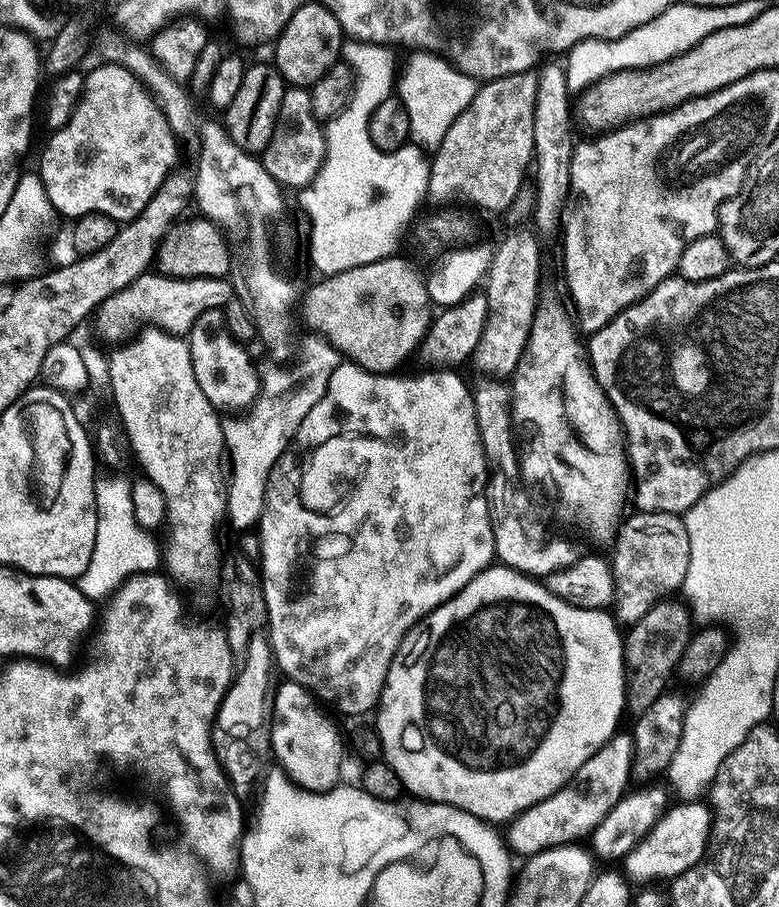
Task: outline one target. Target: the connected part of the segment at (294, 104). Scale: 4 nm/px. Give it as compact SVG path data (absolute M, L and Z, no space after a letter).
M285 87L282 106L274 126L274 134L264 147L262 163L266 171L285 189L299 190L311 181L325 154L324 128L311 110L311 94L307 88Z

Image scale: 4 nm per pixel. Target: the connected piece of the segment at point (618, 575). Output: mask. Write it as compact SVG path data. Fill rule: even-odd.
M639 510L633 513L621 523L614 537L616 557L610 560L616 583L614 616L624 626L637 624L661 600L679 593L690 562L690 538L683 519L677 513Z

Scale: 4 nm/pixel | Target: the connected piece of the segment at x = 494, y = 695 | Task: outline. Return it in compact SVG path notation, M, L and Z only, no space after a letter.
M503 566L483 568L476 577L458 594L442 602L433 612L421 618L402 638L390 670L386 674L384 688L380 691L380 703L375 709L374 727L380 735L383 759L398 774L400 787L409 797L418 800L432 800L435 804L449 804L466 810L480 820L497 822L511 821L512 817L525 812L530 806L550 798L558 790L571 785L574 774L590 762L592 755L613 736L617 735L616 726L620 715L625 715L624 681L624 642L619 633L617 621L611 611L599 608L586 610L573 604L562 602L560 598L548 592L543 583L532 581L529 575L516 572Z

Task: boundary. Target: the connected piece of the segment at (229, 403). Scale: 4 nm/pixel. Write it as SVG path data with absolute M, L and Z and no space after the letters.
M223 308L206 310L187 332L186 339L194 366L194 378L202 386L202 394L218 410L232 410L234 406L247 407L259 392L257 365L252 365L244 348L224 348L226 336L226 312Z

